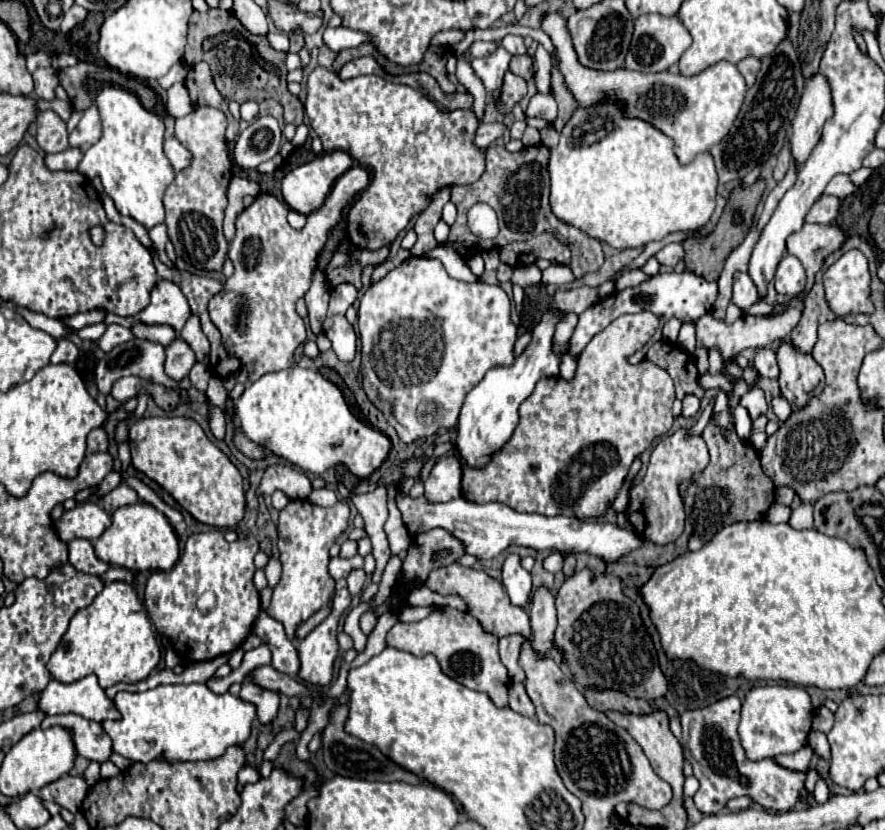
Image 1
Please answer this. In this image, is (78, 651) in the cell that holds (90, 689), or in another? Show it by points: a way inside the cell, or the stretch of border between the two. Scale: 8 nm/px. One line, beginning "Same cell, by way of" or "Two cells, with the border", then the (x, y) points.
Two cells, with the border (68, 683), (74, 683), (79, 681), (79, 679), (83, 679), (83, 677), (87, 677), (87, 675), (93, 674), (97, 676), (99, 685), (105, 690)

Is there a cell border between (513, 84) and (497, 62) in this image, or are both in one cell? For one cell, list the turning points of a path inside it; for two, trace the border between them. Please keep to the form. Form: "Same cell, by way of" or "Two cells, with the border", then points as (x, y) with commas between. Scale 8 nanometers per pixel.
Two cells, with the border (495, 101), (500, 97), (500, 90), (502, 90), (505, 73), (508, 70), (510, 70)

